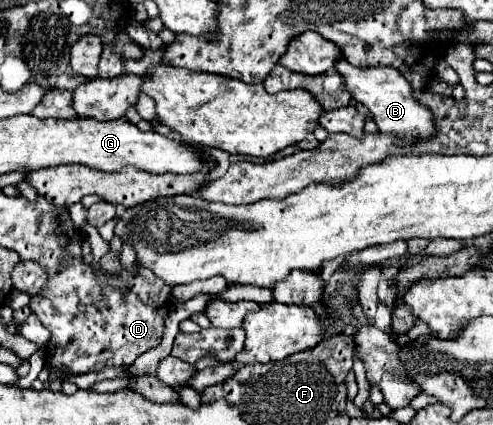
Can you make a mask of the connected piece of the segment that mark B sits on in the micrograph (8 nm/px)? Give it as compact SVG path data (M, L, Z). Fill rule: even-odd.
M345 57L335 61L335 69L345 79L345 87L353 95L353 99L357 103L363 103L373 113L373 121L377 123L381 133L397 133L399 137L403 137L403 143L413 143L417 139L425 139L435 133L435 125L433 125L433 117L429 109L423 109L413 99L411 85L405 81L405 77L397 69L383 67L383 65L363 69L363 67L351 65Z

